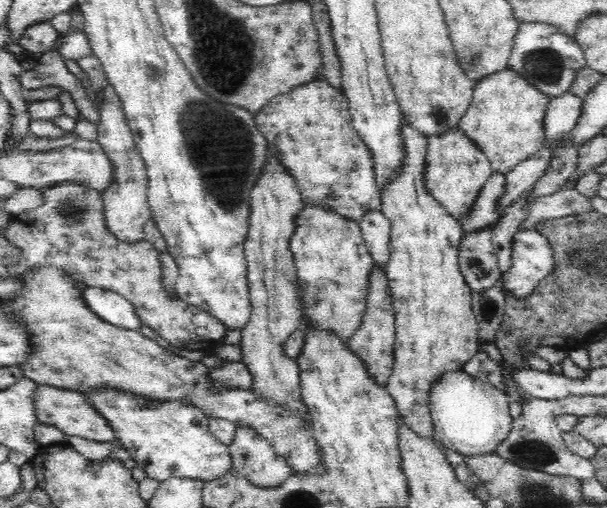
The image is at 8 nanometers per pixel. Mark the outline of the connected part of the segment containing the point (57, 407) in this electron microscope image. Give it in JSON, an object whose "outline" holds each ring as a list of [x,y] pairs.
{"outline":[[[38,384],[34,390],[34,420],[36,424],[53,426],[67,436],[81,436],[87,440],[107,442],[115,440],[107,422],[95,412],[81,392]]]}

